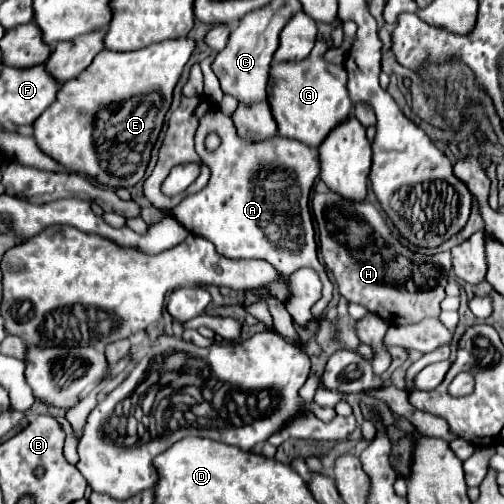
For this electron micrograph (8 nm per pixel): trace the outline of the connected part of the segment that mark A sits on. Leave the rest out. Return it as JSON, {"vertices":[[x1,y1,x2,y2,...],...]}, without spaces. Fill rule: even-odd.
{"vertices":[[212,110,200,120,196,130,196,152,202,164,212,170,212,176,200,192,184,198,184,202,172,210,172,216,178,218,188,232,214,242,218,254,226,258,268,260,282,274,290,274,304,266,314,268,324,286,322,298,312,306,312,314,320,316,332,298,332,284,324,266,318,262,314,226,308,208,310,188,320,174,318,150,282,136,260,142,258,146,246,144,236,136,232,118,224,116,220,110],[208,132,218,132,222,138,220,148,212,154,204,148]]}

